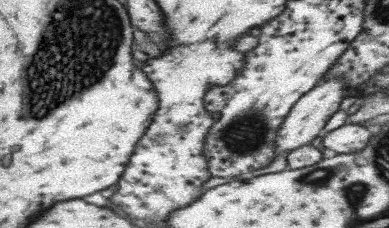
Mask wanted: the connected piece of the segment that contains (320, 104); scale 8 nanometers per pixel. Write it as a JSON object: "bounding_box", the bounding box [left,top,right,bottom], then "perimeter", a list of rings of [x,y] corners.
{"bounding_box":[273,80,343,154],"perimeter":[[[329,80],[329,82],[321,82],[317,84],[313,90],[305,92],[305,96],[301,96],[293,108],[289,110],[289,114],[285,116],[285,120],[281,122],[281,128],[277,130],[277,136],[273,140],[273,152],[277,154],[289,154],[291,150],[309,146],[309,142],[317,136],[323,134],[325,122],[339,110],[339,102],[341,102],[341,90],[343,90],[343,82],[341,80]]]}

